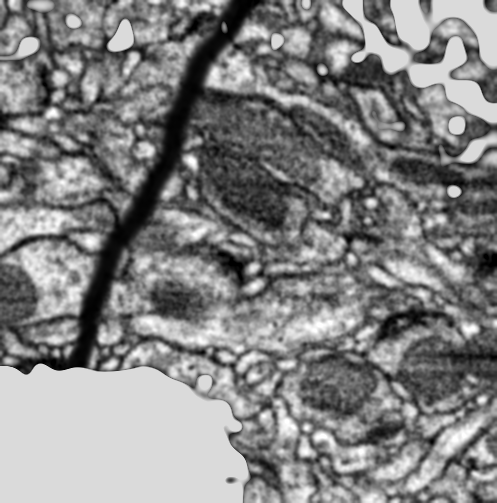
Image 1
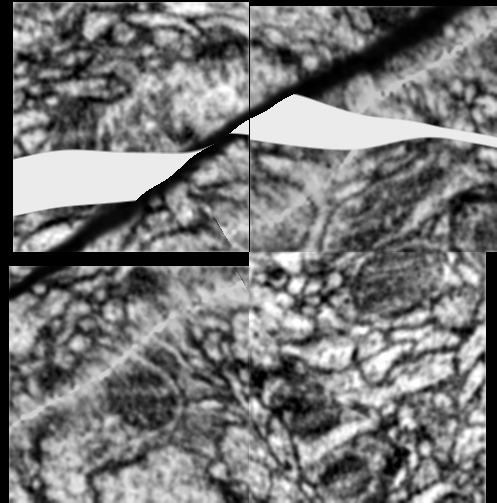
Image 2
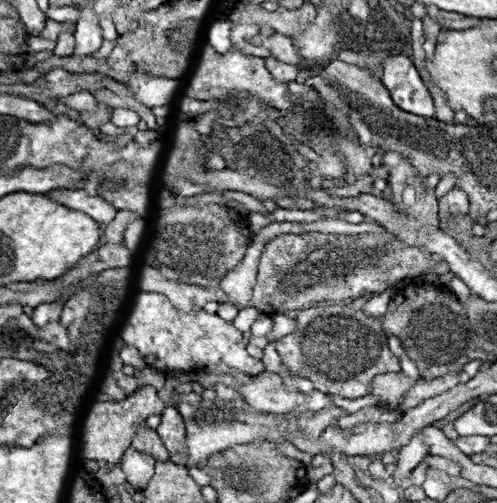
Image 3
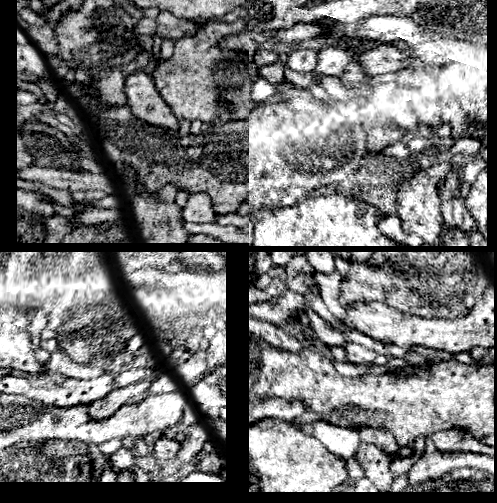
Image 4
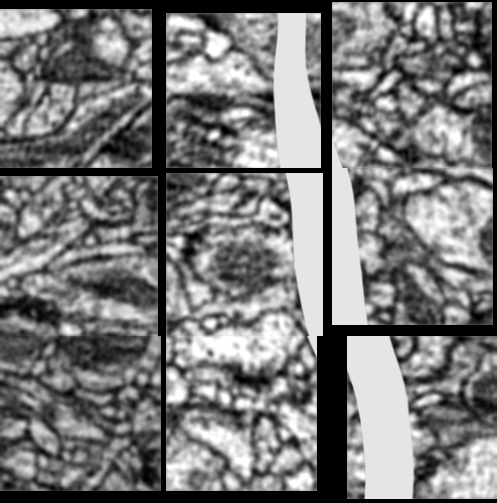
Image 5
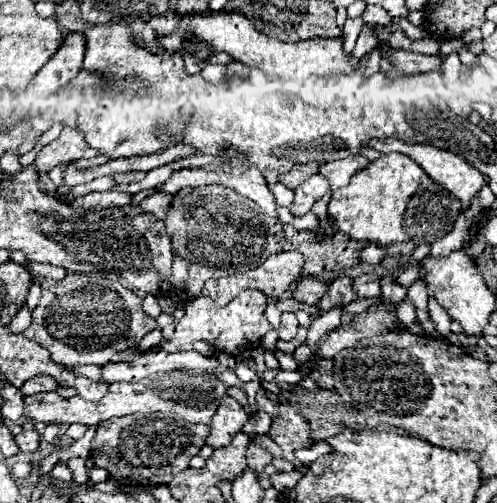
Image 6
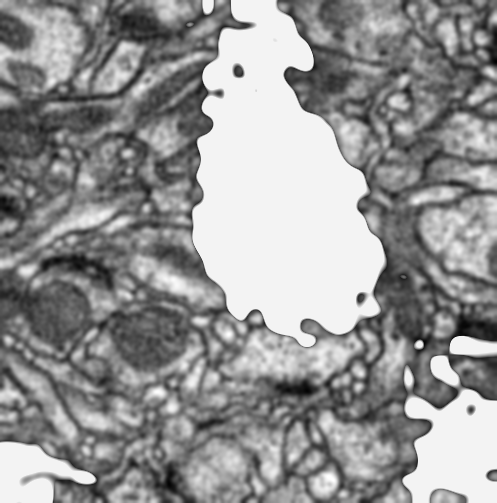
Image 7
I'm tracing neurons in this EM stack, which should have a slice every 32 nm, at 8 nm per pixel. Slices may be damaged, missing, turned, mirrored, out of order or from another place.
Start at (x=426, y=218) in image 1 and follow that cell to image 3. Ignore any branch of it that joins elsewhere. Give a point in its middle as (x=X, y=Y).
(x=455, y=203)

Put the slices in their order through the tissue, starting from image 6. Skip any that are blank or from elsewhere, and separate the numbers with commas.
6, 4, 2, 3, 5, 7, 1

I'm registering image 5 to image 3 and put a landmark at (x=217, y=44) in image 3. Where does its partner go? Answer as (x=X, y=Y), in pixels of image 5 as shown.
(x=218, y=54)

